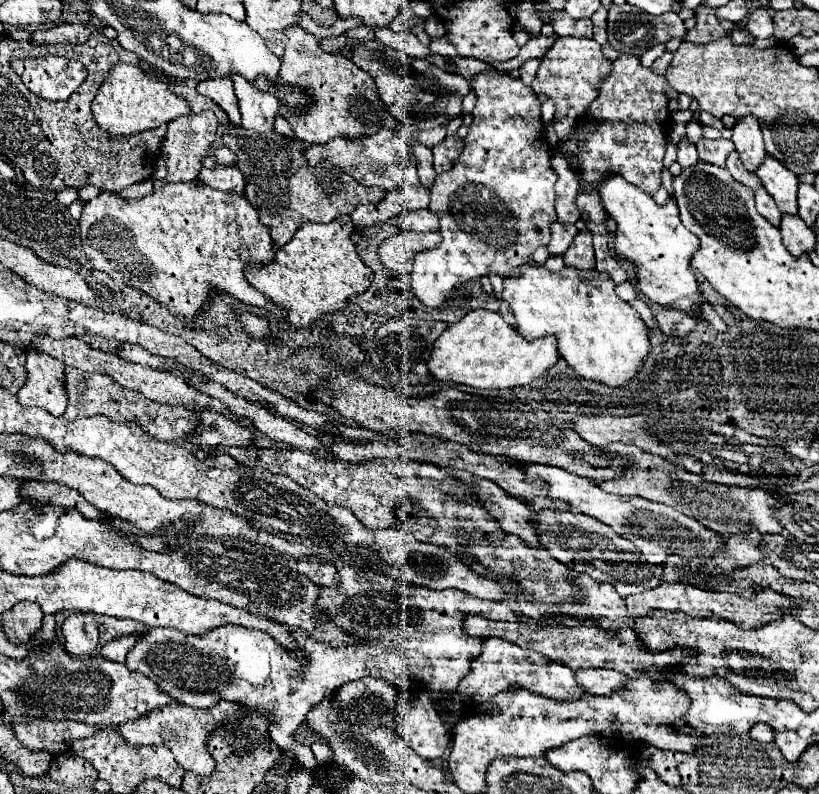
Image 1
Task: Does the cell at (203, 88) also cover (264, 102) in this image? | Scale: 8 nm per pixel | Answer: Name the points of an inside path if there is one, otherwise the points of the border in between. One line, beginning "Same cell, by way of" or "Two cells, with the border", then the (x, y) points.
Two cells, with the border (231, 78), (231, 80), (233, 81), (236, 97), (238, 98), (241, 113), (241, 127)

